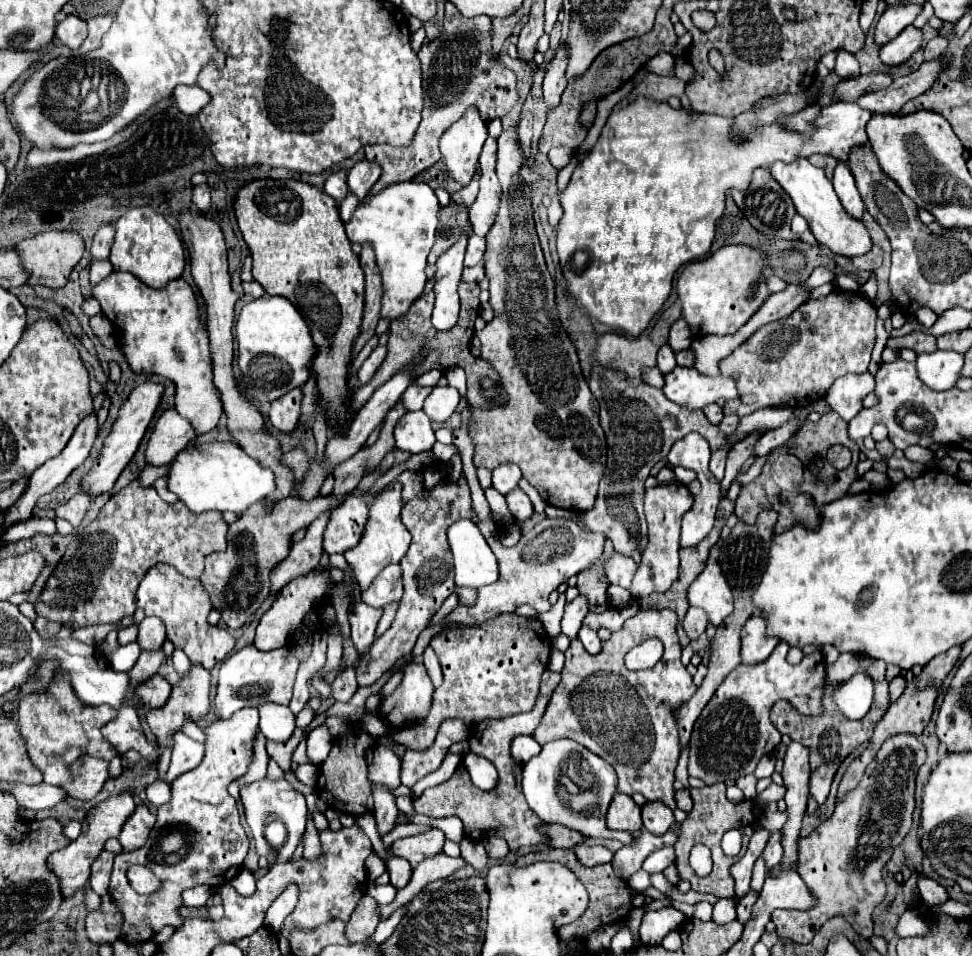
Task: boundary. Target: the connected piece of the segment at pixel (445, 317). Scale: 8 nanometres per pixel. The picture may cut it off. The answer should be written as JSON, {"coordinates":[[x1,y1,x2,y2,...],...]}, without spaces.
{"coordinates":[[462,234,460,240,444,252,436,262,436,274,434,274,434,312,432,312,432,324,436,330,450,330,458,322,460,312,460,300,458,300,458,284,462,276,462,262,466,252,468,236]]}

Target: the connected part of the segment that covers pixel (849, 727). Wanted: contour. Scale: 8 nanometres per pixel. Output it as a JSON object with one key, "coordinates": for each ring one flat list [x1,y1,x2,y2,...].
{"coordinates":[[874,660,864,674,868,674,872,678,872,682,876,682,876,698,872,702,872,710,868,710,868,714,860,720,848,720,844,718,844,714,840,714,840,710,836,710,836,706,832,706,832,698,824,698,824,714,808,718,796,712,796,708,786,702,786,700,778,700,770,712,770,720,772,724,778,728,780,734,788,734,792,740,802,742,804,746,810,748,810,766,812,766,812,778,810,778,810,794,816,798,818,804,824,804,824,800,828,798,830,792,830,784,832,778,838,770,838,766,842,764,842,760,862,742,868,742,872,736,872,730,876,726,876,722,886,714,890,702,888,702,888,682,886,682,886,664,880,660]]}

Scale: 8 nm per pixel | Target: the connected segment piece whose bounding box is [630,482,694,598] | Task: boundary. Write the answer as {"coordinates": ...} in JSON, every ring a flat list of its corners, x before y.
{"coordinates":[[668,484,668,486,656,486,646,490,644,496,644,510,646,510,646,522,648,522,648,548,642,552,642,560,636,568,636,574,632,578,632,596,642,598,652,592,666,592,670,590,672,582,678,578,678,550,680,550,680,520,692,506,694,498,688,492,684,484]]}

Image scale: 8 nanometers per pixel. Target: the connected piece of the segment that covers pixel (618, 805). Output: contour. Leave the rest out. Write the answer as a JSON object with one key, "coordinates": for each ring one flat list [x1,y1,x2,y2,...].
{"coordinates":[[616,794,610,802,606,822,608,822,610,830,626,830,626,832,634,834,642,828,640,806,632,800,632,796]]}

